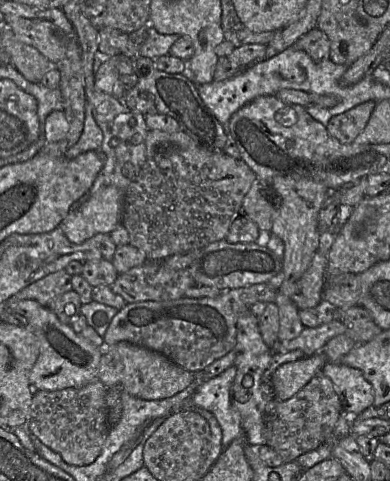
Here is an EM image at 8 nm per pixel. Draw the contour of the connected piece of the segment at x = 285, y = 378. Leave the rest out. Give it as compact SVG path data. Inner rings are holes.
M319 352L280 365L270 379L274 398L283 401L292 397L305 386L318 371L322 370L326 362L327 359L325 355Z

